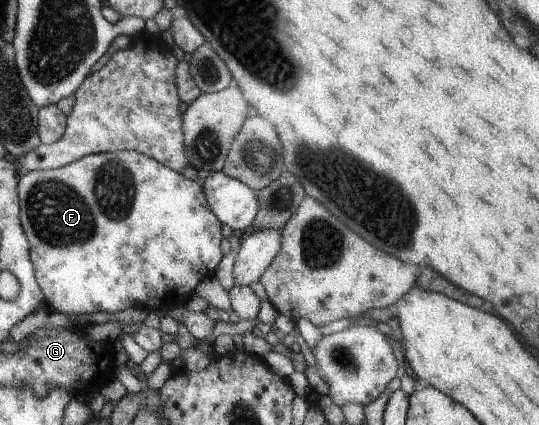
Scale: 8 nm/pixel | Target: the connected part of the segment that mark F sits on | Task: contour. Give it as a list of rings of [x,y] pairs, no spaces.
[[[134,150],[119,152],[100,152],[81,157],[71,164],[51,170],[30,170],[19,176],[19,205],[22,207],[22,224],[31,239],[31,256],[35,262],[35,277],[39,286],[48,298],[48,304],[60,313],[118,313],[128,307],[154,305],[156,299],[164,299],[172,303],[172,307],[184,307],[186,299],[194,291],[194,287],[208,275],[214,275],[218,261],[222,259],[220,243],[222,243],[222,222],[212,211],[207,197],[198,182],[186,179],[180,172],[162,165],[156,158],[151,158]]]

